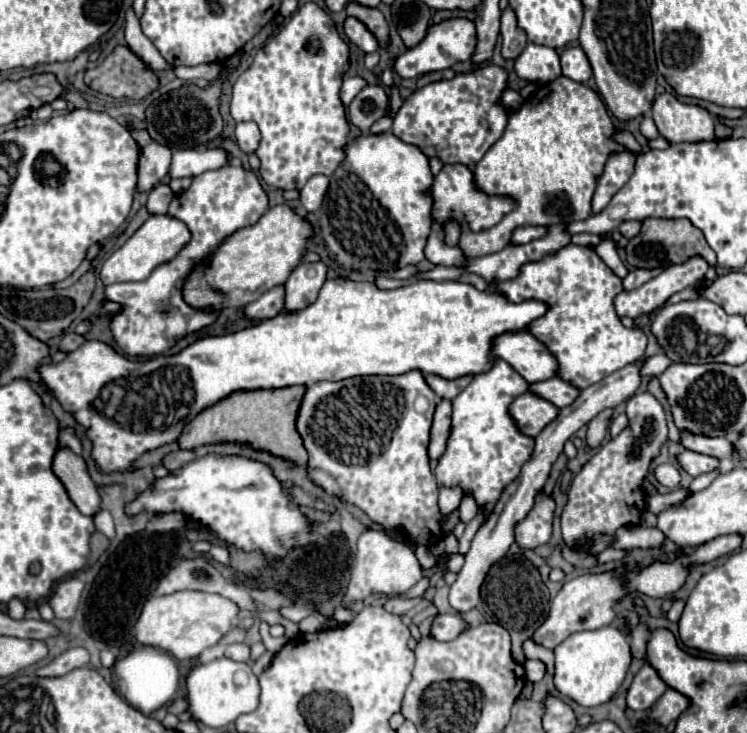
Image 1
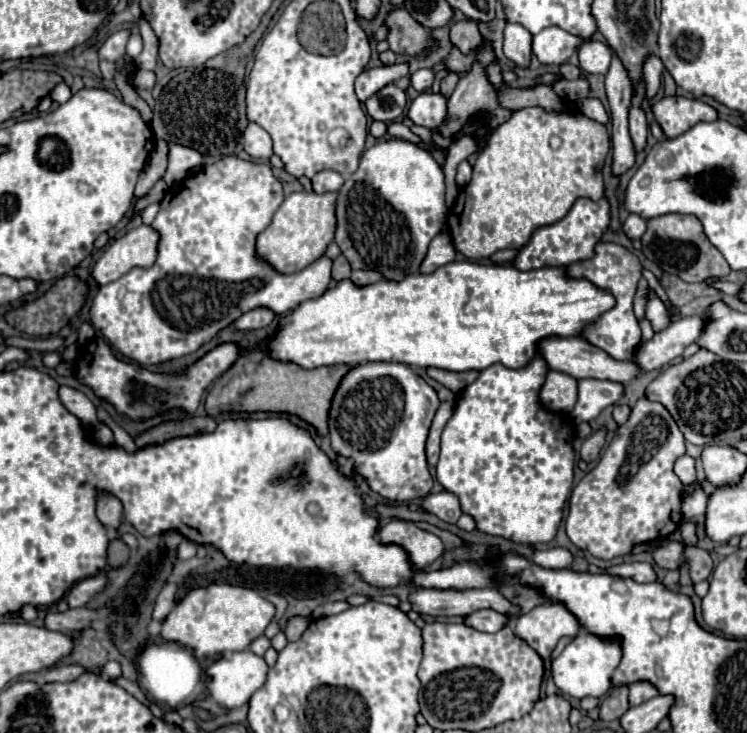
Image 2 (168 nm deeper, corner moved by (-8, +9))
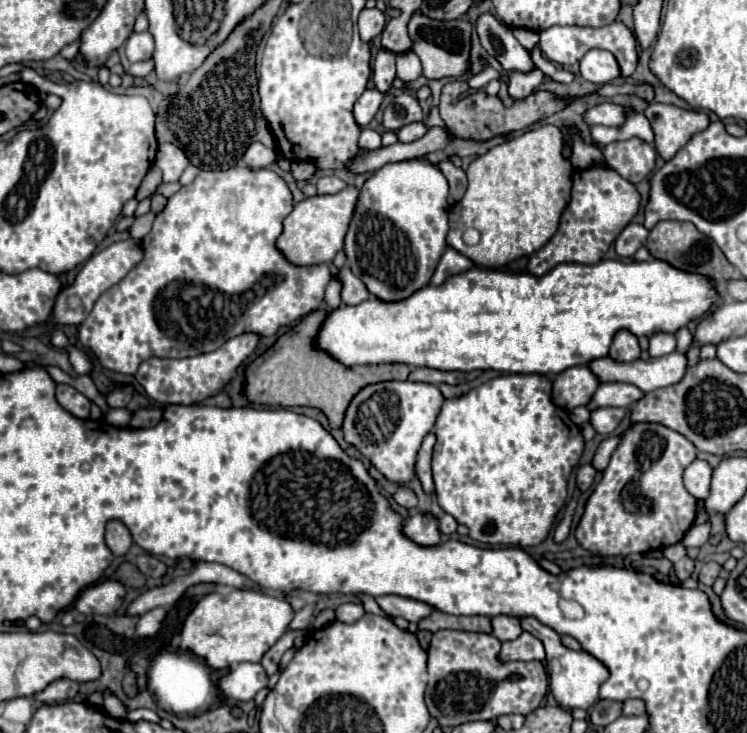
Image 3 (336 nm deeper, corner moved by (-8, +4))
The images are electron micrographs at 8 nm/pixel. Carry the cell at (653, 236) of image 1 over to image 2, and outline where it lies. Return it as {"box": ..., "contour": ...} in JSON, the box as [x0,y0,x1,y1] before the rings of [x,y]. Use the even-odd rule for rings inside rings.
{"box":[642,215,730,281],"contour":[[[660,215],[648,219],[648,229],[642,235],[642,253],[654,261],[662,271],[680,277],[682,281],[708,281],[708,279],[722,279],[730,273],[730,265],[726,263],[724,255],[708,241],[706,233],[692,215]]]}

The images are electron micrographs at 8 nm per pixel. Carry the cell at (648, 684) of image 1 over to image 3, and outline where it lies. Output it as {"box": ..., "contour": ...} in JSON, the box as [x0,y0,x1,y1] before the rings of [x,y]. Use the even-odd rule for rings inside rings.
{"box":[622,700,644,716],"contour":[[[626,700],[624,702],[624,708],[622,708],[622,714],[624,716],[640,716],[644,714],[644,702],[642,700]]]}

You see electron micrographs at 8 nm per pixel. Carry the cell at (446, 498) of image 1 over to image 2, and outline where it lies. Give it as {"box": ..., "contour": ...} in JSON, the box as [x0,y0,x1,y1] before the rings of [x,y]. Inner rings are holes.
{"box":[422,491,462,523],"contour":[[[440,491],[440,493],[430,493],[424,501],[422,501],[424,511],[434,513],[438,519],[446,521],[446,523],[456,523],[458,517],[462,515],[460,509],[460,499],[454,493],[448,491]]]}

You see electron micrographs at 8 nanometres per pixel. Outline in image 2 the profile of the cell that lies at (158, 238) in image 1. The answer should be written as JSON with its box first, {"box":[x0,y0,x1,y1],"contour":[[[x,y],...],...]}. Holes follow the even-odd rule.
{"box":[92,225,160,285],"contour":[[[140,225],[114,241],[96,261],[92,277],[98,285],[120,279],[134,267],[152,267],[156,261],[160,233],[152,225]]]}

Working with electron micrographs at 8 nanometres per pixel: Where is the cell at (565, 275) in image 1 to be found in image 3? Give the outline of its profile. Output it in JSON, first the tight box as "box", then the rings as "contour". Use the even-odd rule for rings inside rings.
{"box":[610,332,640,362],"contour":[[[618,332],[612,346],[610,346],[610,358],[616,362],[634,362],[640,358],[640,346],[638,338],[630,332]]]}

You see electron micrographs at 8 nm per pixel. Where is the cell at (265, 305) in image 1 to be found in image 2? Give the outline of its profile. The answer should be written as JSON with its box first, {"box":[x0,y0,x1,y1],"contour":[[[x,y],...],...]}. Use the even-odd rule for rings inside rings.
{"box":[236,307,276,329],"contour":[[[256,307],[256,309],[250,309],[248,313],[244,313],[236,321],[236,327],[238,329],[260,329],[260,327],[268,327],[274,319],[276,319],[276,313],[272,313],[272,309]]]}

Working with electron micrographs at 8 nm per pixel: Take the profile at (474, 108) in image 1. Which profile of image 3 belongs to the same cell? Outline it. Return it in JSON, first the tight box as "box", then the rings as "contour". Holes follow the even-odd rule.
{"box":[396,122,426,142],"contour":[[[424,122],[408,124],[408,126],[404,126],[404,128],[400,128],[400,130],[396,132],[396,136],[398,136],[400,142],[414,142],[414,140],[422,138],[424,134],[426,134],[426,126],[424,126]]]}

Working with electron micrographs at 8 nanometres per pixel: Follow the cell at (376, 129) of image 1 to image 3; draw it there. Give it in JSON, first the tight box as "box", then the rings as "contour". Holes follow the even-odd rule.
{"box":[358,128,382,150],"contour":[[[362,128],[360,138],[358,138],[358,146],[360,146],[360,150],[376,150],[376,148],[380,148],[382,146],[380,134],[376,130]]]}

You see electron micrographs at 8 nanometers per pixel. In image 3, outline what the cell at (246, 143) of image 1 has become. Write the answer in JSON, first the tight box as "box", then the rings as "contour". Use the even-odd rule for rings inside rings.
{"box":[242,142,276,170],"contour":[[[254,142],[254,144],[246,150],[246,154],[244,154],[242,160],[246,162],[246,166],[258,170],[258,168],[270,166],[270,164],[276,160],[276,152],[270,150],[270,148],[266,148],[266,146],[260,144],[260,142]]]}

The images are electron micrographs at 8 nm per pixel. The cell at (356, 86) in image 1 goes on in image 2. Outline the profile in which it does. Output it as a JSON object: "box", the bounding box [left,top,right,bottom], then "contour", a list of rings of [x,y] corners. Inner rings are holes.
{"box":[356,63,408,101],"contour":[[[394,63],[394,65],[380,65],[374,69],[364,69],[356,77],[356,95],[360,101],[366,101],[370,95],[380,91],[384,85],[408,75],[408,63]]]}

